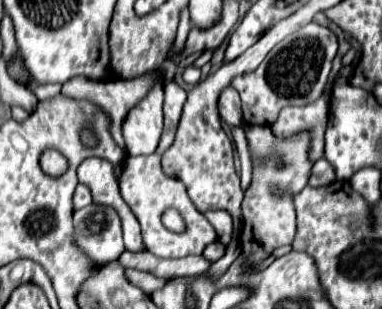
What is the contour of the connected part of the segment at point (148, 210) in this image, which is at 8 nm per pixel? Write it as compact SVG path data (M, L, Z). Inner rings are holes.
M140 155L127 157L119 181L119 189L122 198L130 207L136 219L142 227L142 237L146 241L146 249L154 253L156 257L186 257L186 255L202 255L204 247L216 241L216 231L210 225L210 221L203 213L196 209L196 205L190 201L186 187L182 181L168 179L160 167L160 155ZM174 207L182 213L182 217L188 223L188 229L184 233L172 233L162 227L160 217L162 213Z

